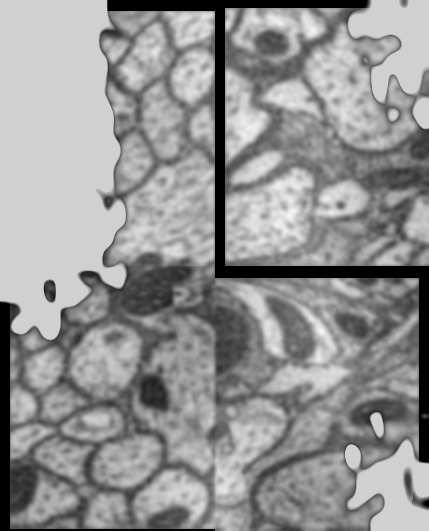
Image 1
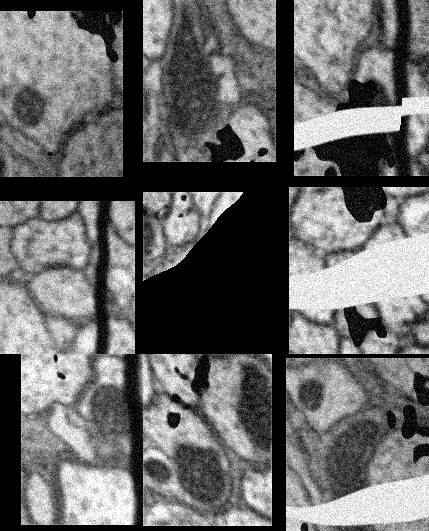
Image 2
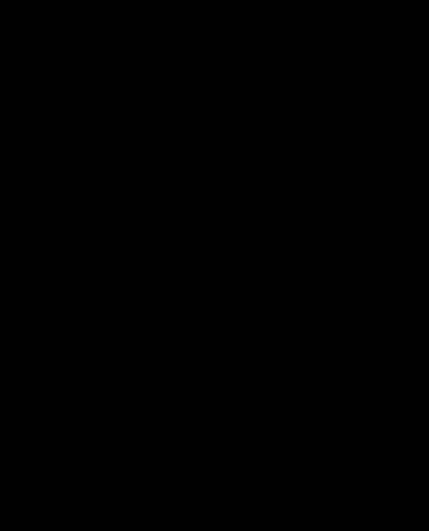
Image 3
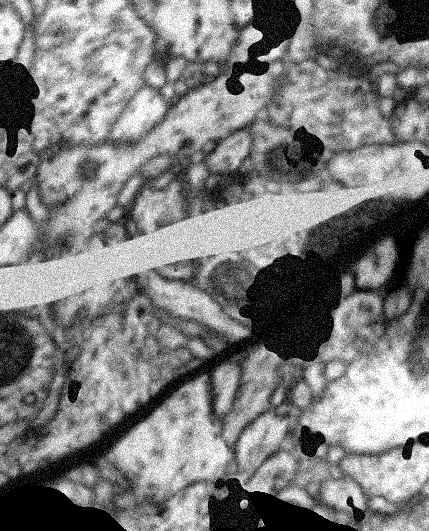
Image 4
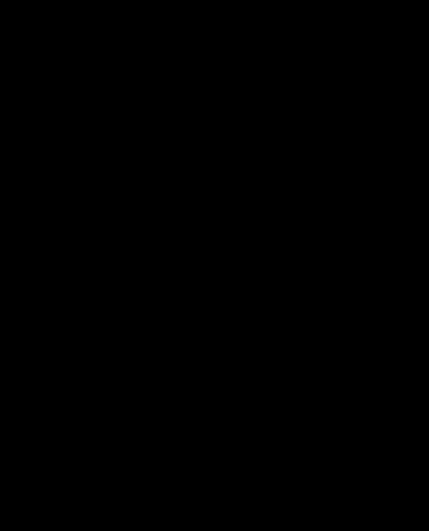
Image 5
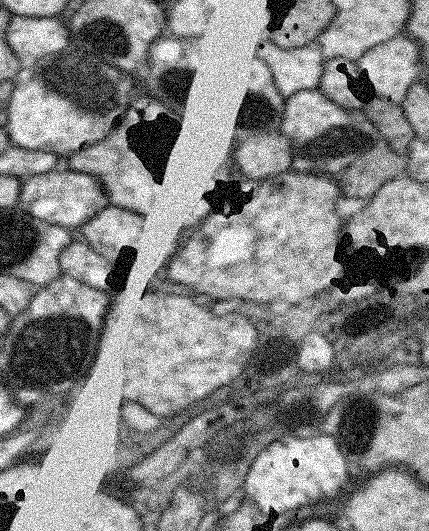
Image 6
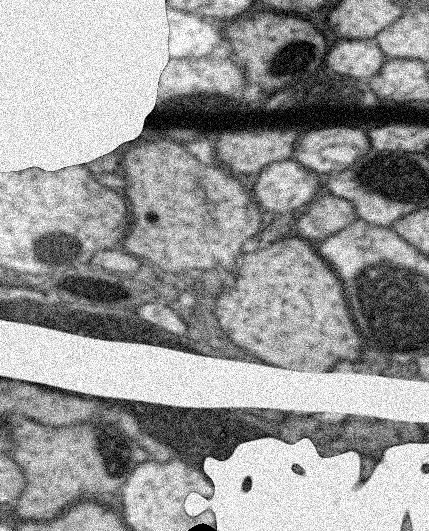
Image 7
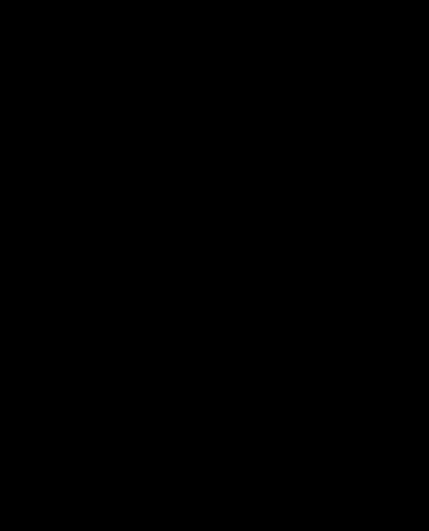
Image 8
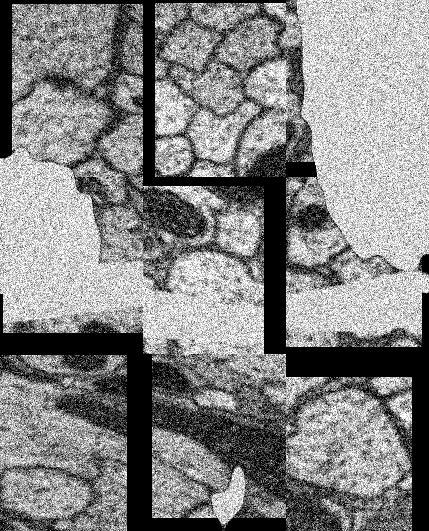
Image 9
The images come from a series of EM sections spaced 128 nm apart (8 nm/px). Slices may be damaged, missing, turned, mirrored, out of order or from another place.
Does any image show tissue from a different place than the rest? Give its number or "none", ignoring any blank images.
4

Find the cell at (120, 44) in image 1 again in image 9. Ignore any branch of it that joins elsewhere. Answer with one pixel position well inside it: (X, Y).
(215, 139)

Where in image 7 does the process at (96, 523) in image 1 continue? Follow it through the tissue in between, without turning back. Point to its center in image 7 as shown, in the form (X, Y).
(326, 215)

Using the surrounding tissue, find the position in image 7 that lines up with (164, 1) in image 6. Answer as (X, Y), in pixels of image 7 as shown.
(205, 13)

